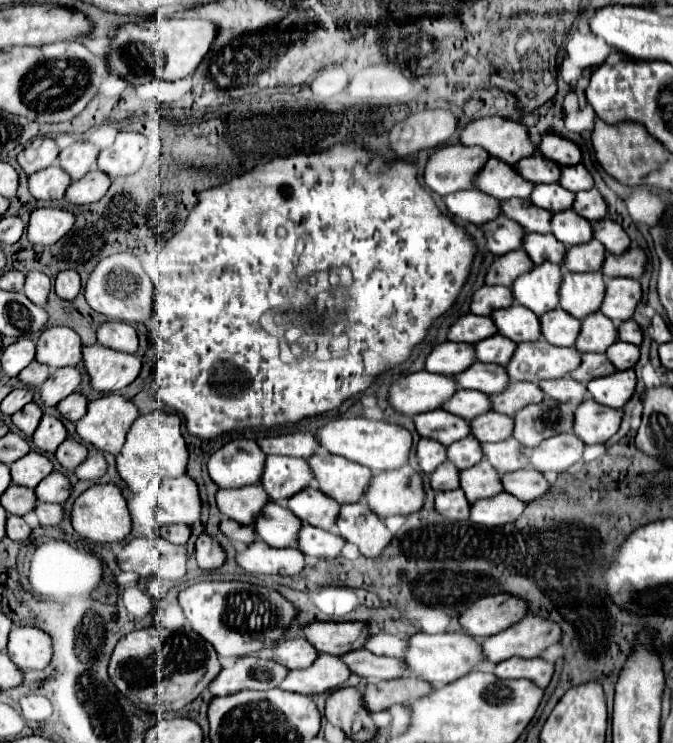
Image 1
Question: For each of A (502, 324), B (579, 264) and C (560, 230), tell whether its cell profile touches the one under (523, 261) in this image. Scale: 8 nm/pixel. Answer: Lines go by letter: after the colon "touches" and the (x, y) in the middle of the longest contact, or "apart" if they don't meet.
A: apart
B: apart
C: apart

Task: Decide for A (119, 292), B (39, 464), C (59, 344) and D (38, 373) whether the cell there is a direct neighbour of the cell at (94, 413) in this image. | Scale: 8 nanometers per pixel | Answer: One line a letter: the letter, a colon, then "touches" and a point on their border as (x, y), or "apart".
A: apart
B: apart
C: apart
D: apart

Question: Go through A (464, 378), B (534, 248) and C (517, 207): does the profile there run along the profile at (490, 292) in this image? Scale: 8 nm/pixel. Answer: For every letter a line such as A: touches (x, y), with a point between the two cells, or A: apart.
A: apart
B: apart
C: apart

